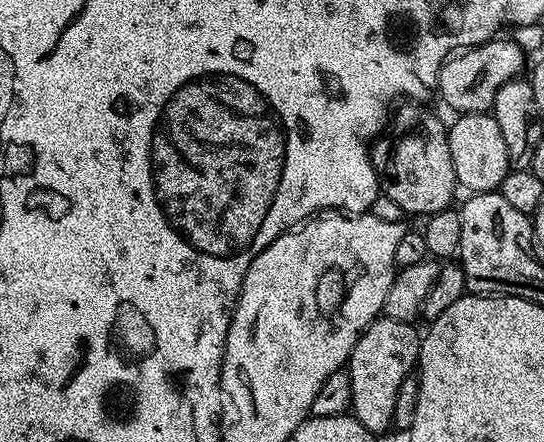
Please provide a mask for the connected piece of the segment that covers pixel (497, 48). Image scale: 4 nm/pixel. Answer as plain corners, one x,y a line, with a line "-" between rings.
493,39
474,45
471,49
457,52
448,58
440,68
436,80
438,97
441,97
457,114
487,113
492,108
498,91
507,81
521,76
520,68
524,65
526,54
511,39

